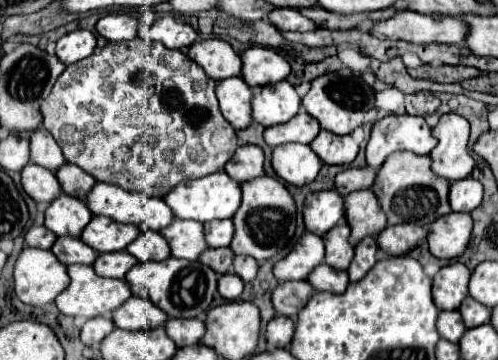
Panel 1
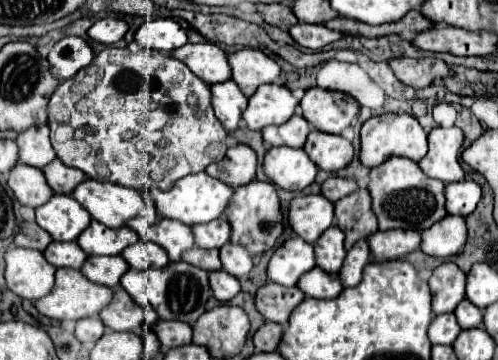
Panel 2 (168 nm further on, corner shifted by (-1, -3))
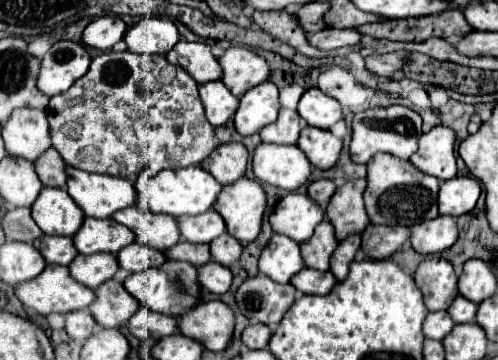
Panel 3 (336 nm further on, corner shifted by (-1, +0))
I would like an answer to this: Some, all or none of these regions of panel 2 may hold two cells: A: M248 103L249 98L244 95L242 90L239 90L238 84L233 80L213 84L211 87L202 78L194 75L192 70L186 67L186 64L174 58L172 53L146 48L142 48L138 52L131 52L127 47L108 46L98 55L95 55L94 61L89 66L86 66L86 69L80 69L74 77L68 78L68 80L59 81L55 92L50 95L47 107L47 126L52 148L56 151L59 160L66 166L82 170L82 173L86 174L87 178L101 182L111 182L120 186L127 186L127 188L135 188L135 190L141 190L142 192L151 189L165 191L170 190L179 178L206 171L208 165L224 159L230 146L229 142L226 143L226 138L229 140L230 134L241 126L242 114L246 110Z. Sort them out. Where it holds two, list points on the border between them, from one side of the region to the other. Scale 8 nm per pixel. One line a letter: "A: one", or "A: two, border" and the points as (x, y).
A: two, border (211, 87), (213, 113), (229, 134)

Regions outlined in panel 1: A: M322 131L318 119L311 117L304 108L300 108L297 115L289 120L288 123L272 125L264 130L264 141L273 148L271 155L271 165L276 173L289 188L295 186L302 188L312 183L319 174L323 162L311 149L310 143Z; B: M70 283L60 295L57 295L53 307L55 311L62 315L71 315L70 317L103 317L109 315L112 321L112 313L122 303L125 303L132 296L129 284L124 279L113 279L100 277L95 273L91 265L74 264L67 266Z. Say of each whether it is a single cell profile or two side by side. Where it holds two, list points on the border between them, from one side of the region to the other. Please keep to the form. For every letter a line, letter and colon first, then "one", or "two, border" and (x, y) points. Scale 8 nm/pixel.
A: two, border (309, 144), (290, 141), (276, 145), (273, 148)
B: one

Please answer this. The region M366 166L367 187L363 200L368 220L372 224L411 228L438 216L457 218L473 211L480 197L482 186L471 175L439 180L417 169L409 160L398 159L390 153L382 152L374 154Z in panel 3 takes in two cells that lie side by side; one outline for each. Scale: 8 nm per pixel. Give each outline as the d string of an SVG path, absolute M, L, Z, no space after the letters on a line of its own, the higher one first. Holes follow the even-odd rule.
M377 152L366 166L367 187L364 190L363 200L370 223L411 228L439 216L437 177L420 171L409 160L398 159L390 153Z
M471 175L439 180L437 198L439 216L457 218L473 211L480 197L481 188L478 180Z

